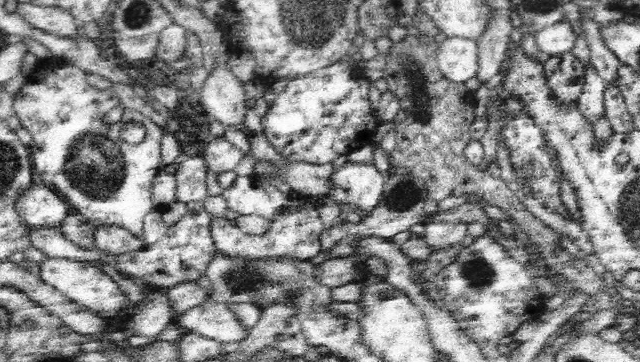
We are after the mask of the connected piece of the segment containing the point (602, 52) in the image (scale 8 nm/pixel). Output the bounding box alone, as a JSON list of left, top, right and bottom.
[581,17,620,82]

